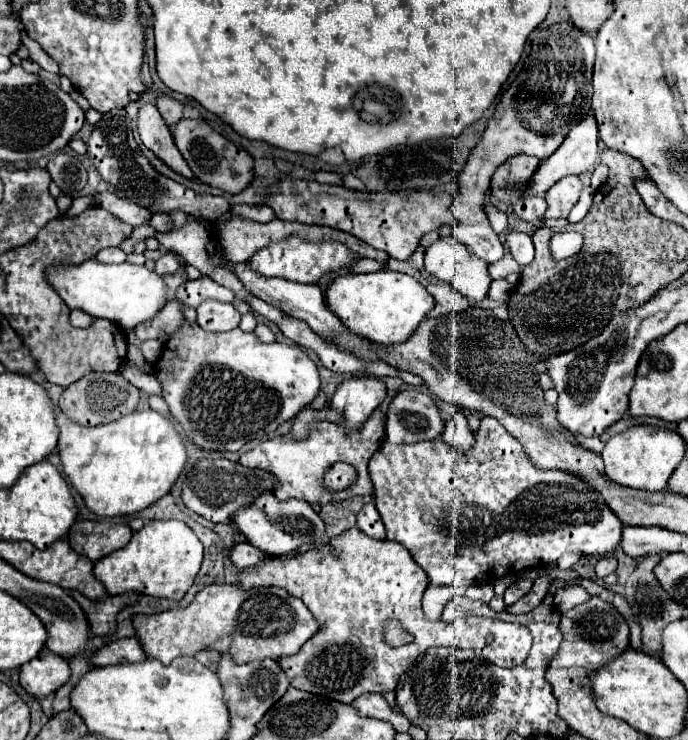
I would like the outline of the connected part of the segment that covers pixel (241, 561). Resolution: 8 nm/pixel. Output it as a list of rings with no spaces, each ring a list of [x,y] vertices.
[[[235,542],[233,548],[229,550],[229,560],[233,562],[233,566],[237,568],[247,568],[247,566],[255,566],[257,562],[261,562],[265,558],[265,554],[261,550],[257,550],[255,546],[251,546],[249,542]]]

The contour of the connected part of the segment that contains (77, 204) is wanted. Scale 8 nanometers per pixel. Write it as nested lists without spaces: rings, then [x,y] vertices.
[[[92,195],[78,197],[76,199],[73,199],[72,206],[70,207],[70,209],[64,214],[60,215],[59,217],[67,218],[77,216],[84,212],[85,210],[87,210],[92,205],[93,205]]]

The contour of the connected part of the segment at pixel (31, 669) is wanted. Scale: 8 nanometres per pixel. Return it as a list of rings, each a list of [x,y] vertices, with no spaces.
[[[41,650],[37,658],[25,662],[19,668],[19,684],[35,698],[53,694],[69,680],[69,676],[71,670],[67,660],[57,654],[51,654],[49,650]]]

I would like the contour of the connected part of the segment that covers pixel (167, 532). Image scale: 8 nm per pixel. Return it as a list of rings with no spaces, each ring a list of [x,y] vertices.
[[[153,520],[133,532],[131,542],[107,554],[93,566],[95,578],[105,586],[107,594],[139,592],[155,598],[181,600],[191,588],[203,562],[203,544],[195,532],[181,520]]]

